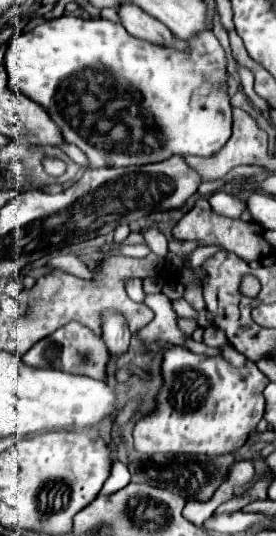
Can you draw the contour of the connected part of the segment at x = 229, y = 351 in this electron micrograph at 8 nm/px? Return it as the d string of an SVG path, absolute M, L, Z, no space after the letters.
M224 345L224 347L220 347L222 349L222 353L224 353L224 359L230 363L230 365L234 365L234 367L244 367L246 365L246 357L242 355L242 353L238 353L236 349L232 349L232 345Z

